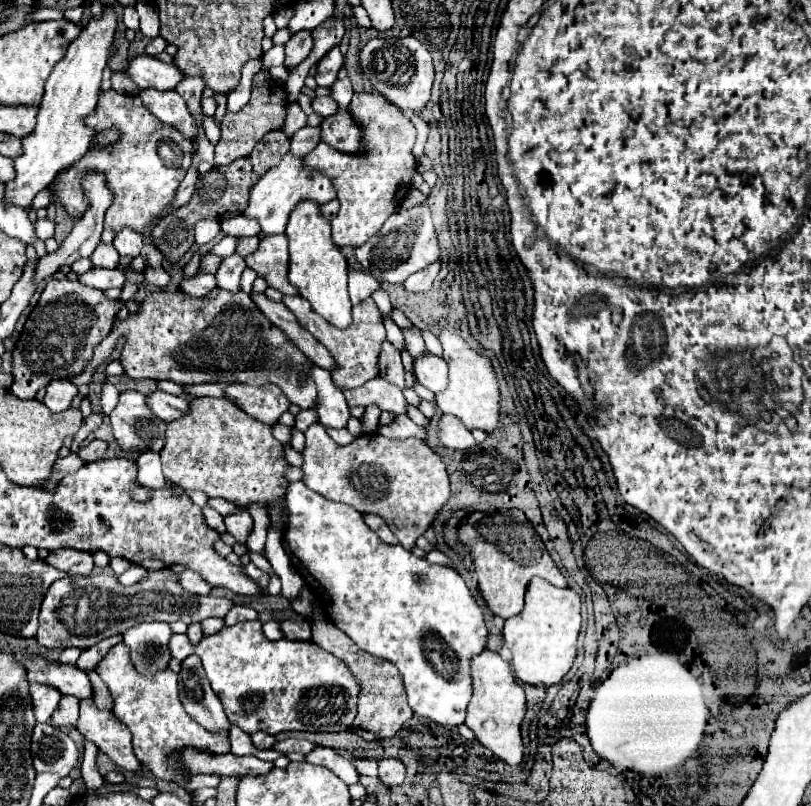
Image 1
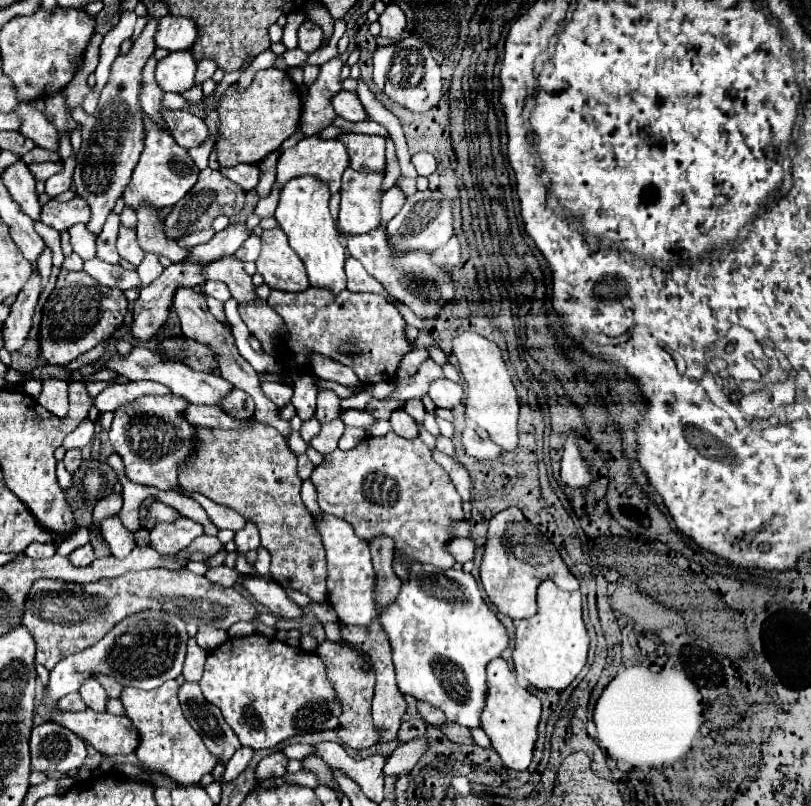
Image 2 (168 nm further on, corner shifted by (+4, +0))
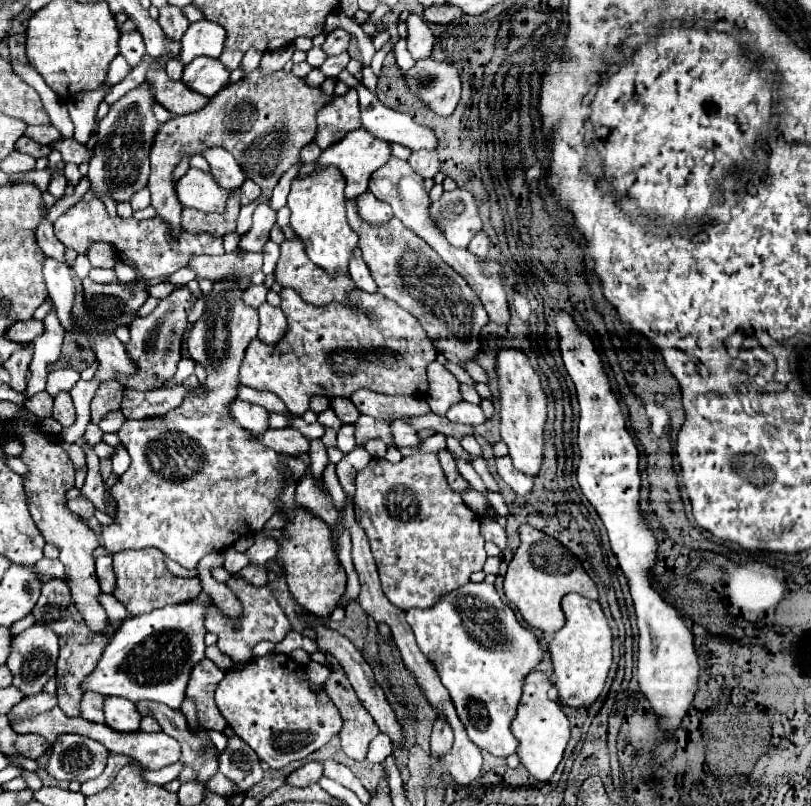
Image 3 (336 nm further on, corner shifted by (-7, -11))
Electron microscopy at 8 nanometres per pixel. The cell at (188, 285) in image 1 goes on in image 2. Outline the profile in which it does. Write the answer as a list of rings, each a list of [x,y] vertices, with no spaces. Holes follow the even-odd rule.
[[[206,282],[204,284],[204,294],[206,296],[212,296],[212,298],[216,298],[216,300],[220,300],[220,302],[226,302],[228,298],[230,298],[230,292],[228,292],[228,286],[224,284],[224,282]]]

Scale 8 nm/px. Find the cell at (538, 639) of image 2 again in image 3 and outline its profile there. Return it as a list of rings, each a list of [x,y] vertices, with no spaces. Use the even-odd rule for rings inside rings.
[[[571,593],[563,599],[563,613],[567,623],[549,643],[551,663],[557,677],[555,687],[563,705],[587,709],[597,701],[605,687],[607,673],[613,663],[613,635],[599,601]]]

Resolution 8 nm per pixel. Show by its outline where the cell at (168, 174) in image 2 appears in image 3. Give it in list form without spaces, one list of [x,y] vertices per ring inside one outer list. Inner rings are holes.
[[[189,169],[183,179],[175,183],[177,197],[183,207],[193,207],[205,213],[223,213],[233,189],[221,187],[211,173]]]

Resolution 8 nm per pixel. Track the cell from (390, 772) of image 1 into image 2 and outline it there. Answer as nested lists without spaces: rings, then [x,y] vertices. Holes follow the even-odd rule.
[[[418,738],[418,740],[412,740],[412,742],[406,742],[406,744],[400,744],[386,760],[382,772],[386,776],[402,776],[404,772],[410,772],[416,762],[420,760],[422,752],[426,750],[426,740],[424,738]]]

